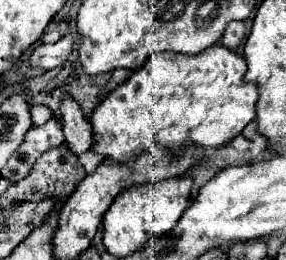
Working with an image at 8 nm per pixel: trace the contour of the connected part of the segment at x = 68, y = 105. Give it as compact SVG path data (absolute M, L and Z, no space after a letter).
M63 93L61 97L61 121L65 141L69 143L69 147L73 147L71 151L77 155L89 151L93 143L91 121L83 115L79 103L69 93Z

